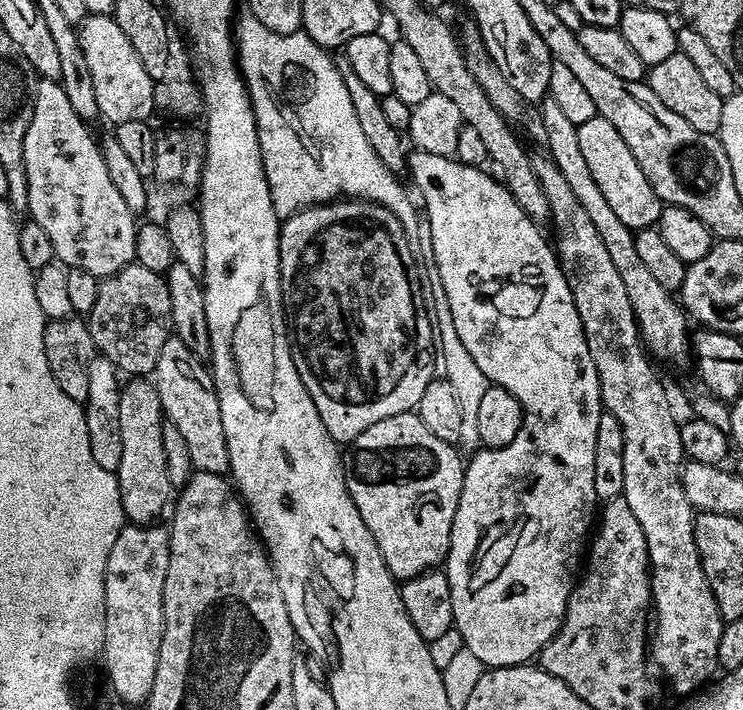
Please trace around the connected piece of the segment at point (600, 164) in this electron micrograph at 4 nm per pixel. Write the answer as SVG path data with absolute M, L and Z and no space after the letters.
M595 116L590 122L582 122L576 126L578 130L578 147L582 149L582 155L586 157L586 166L590 166L590 174L594 174L594 182L598 182L606 202L618 214L619 220L626 222L626 226L633 230L651 228L660 219L662 201L658 194L654 194L654 186L642 174L642 166L630 154L630 146L622 142L622 134L606 122L606 118Z

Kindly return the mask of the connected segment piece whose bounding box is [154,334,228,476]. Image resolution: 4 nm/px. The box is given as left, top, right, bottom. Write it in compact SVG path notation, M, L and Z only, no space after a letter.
M172 334L166 342L162 342L162 350L158 350L154 383L164 407L167 423L178 426L186 446L190 446L193 469L224 476L228 472L226 434L222 430L220 399L209 365L196 356L194 350L186 346L186 342Z

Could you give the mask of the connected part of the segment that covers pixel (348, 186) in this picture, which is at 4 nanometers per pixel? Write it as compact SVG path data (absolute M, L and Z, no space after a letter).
M250 14L241 15L234 24L236 58L240 72L244 75L244 84L248 88L248 97L252 99L252 109L258 130L258 142L266 178L270 186L270 198L274 214L287 218L302 208L311 208L314 204L327 204L341 198L359 198L370 200L388 208L402 226L408 239L410 254L419 258L422 254L418 242L418 204L408 197L408 192L398 176L387 169L373 146L366 138L361 124L350 102L349 91L342 80L342 74L335 66L334 59L319 44L310 39L304 31L294 34L274 34L266 30L258 18Z

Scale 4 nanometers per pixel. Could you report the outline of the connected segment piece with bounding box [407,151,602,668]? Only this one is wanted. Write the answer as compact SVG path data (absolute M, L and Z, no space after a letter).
M413 151L407 157L407 171L412 174L413 182L420 187L420 192L424 195L422 208L430 222L434 259L438 264L438 273L442 278L443 289L450 304L450 312L458 336L488 381L510 390L510 394L514 394L524 408L524 425L522 430L518 430L518 438L514 438L510 446L477 451L467 461L462 490L458 498L458 510L454 510L446 561L452 599L452 623L462 634L464 647L488 668L509 668L515 664L527 664L533 658L539 657L540 651L558 634L564 621L568 599L572 596L574 581L577 579L578 569L586 552L586 541L593 531L594 517L598 512L598 501L594 494L594 438L598 434L598 418L602 405L598 374L594 370L594 358L590 358L582 322L578 318L578 310L574 306L570 286L566 282L564 272L560 269L560 261L556 258L553 245L549 241L548 244L544 241L544 236L540 233L543 231L522 210L522 206L514 202L514 198L503 183L495 175L487 176L484 170L483 167L474 164L463 164L462 161L451 156Z

